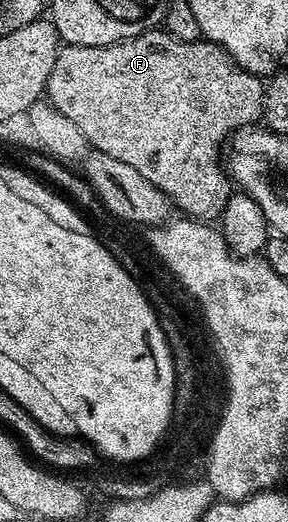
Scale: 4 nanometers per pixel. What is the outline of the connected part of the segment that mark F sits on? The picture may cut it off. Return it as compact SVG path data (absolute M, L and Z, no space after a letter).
M155 29L145 31L143 35L137 35L135 39L125 39L112 45L96 45L95 47L63 46L56 57L56 65L52 68L51 76L48 77L44 95L55 109L64 113L64 117L68 117L68 121L72 121L72 125L76 125L76 129L80 129L80 133L84 133L87 144L93 150L108 153L108 157L116 157L116 161L124 161L124 165L132 165L132 169L136 169L136 173L140 173L140 177L144 177L144 181L150 181L152 185L156 185L165 193L171 204L177 210L178 207L182 210L181 214L183 216L196 221L201 216L209 216L217 220L221 216L224 205L230 199L232 183L220 162L220 156L224 151L224 144L235 131L241 131L243 127L253 127L262 119L262 106L264 105L266 88L259 76L244 70L223 47L218 47L215 43L209 41L196 43L176 41L165 29Z

